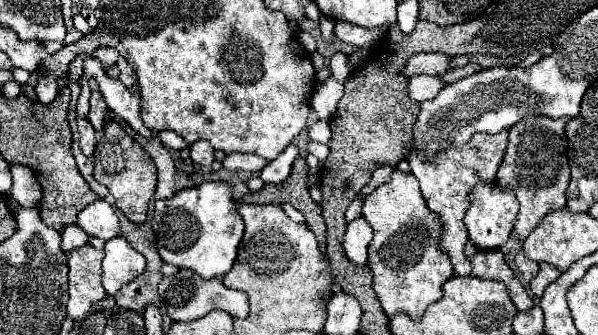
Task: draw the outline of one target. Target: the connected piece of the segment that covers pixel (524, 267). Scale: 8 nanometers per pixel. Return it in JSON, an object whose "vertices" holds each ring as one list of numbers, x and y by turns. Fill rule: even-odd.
{"vertices":[[518,252,516,254,516,266,518,266,518,270,520,270,520,274,522,274,522,278,526,282,530,282,538,274,538,264,534,264,532,260,528,260,524,256,524,252]]}

